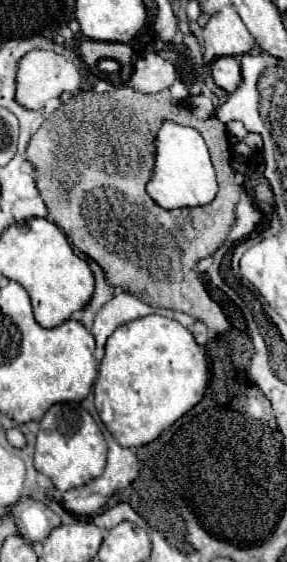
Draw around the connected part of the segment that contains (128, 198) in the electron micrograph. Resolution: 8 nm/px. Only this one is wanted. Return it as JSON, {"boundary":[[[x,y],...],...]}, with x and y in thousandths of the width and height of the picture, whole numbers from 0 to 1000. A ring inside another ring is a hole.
{"boundary":[[[408,157],[394,164],[359,167],[275,164],[247,171],[185,203],[164,206],[143,228],[108,242],[87,267],[94,288],[108,288],[122,299],[122,327],[157,356],[171,384],[296,456],[310,456],[359,477],[366,502],[380,509],[429,512],[463,527],[484,527],[484,534],[498,534],[505,541],[645,555],[666,566],[714,573],[714,580],[756,594],[791,591],[798,573],[763,541],[742,537],[721,516],[707,512],[707,502],[686,498],[693,488],[679,477],[707,456],[742,452],[784,431],[798,406],[819,391],[812,374],[833,356],[833,331],[812,324],[819,306],[798,302],[805,295],[791,292],[791,278],[805,278],[805,263],[791,249],[791,228],[777,217],[763,217],[756,210],[686,214],[679,206],[666,206],[666,196],[652,189],[596,185],[589,160],[547,167],[491,167],[463,157]],[[568,214],[603,214],[617,221],[686,228],[721,253],[735,288],[756,302],[763,342],[749,356],[714,370],[575,374],[547,367],[505,342],[505,327],[540,292],[540,238]]]}

